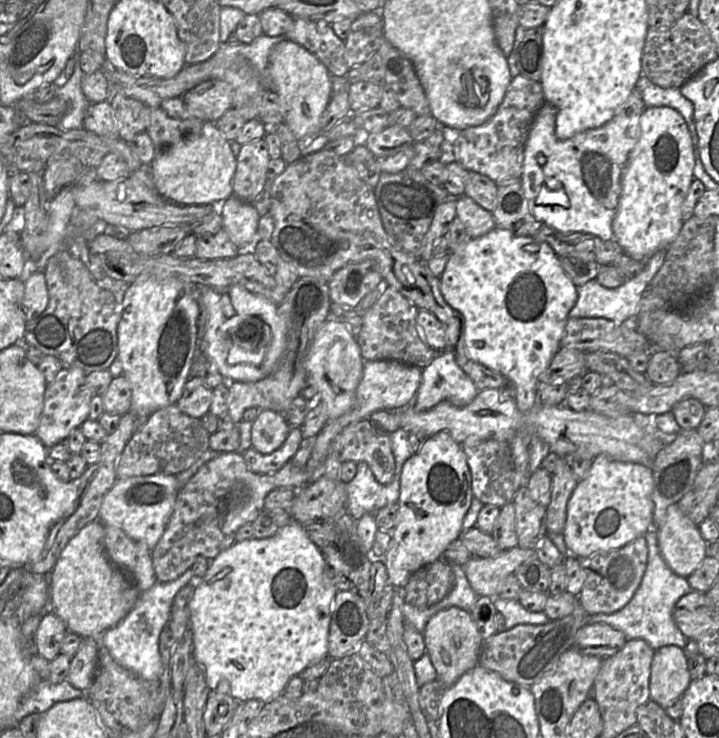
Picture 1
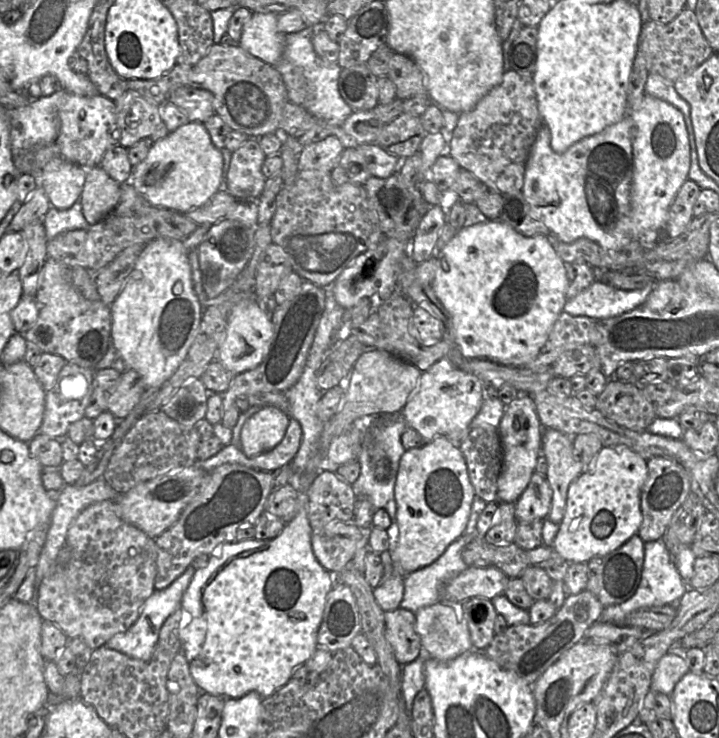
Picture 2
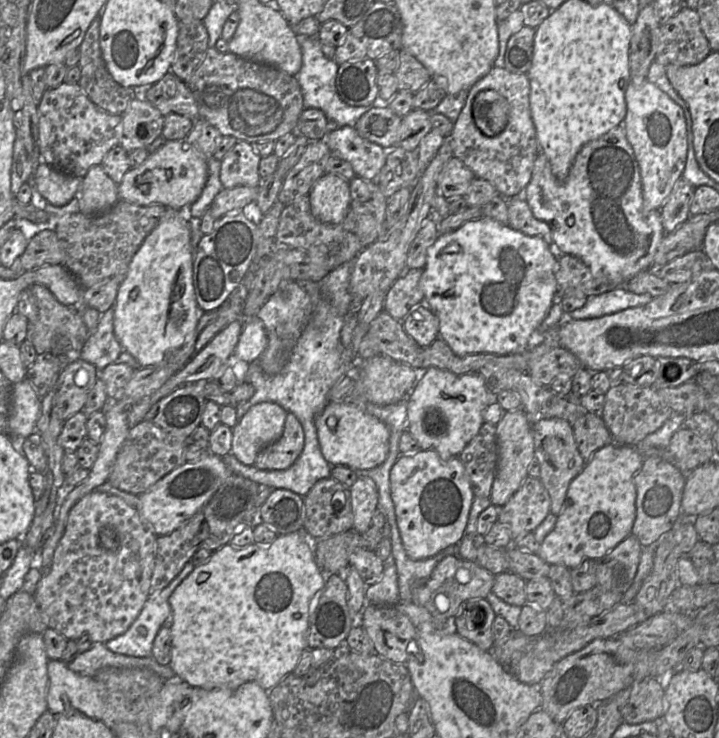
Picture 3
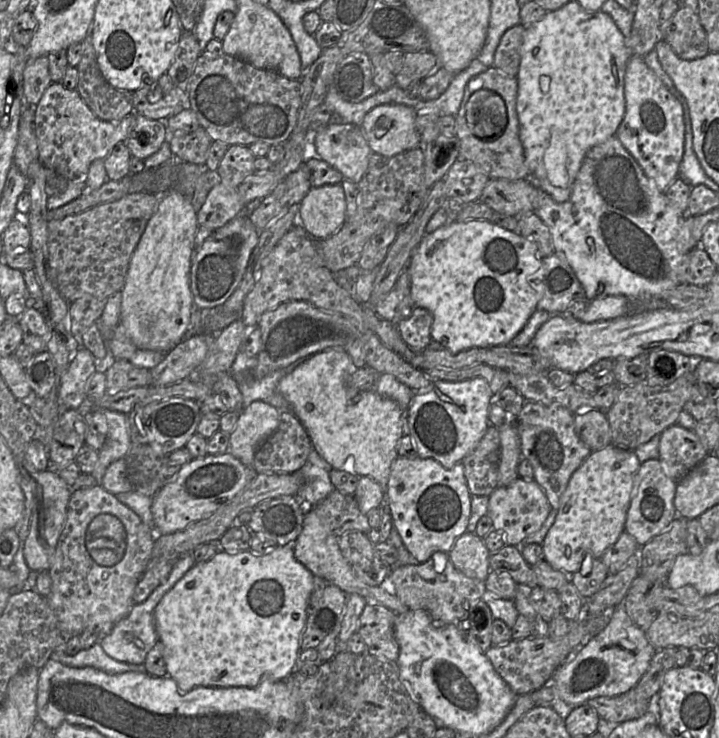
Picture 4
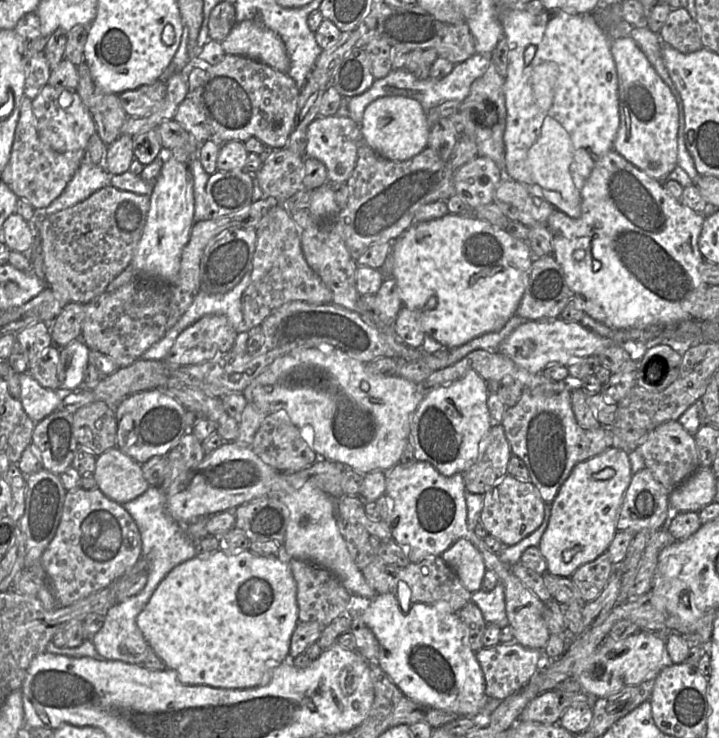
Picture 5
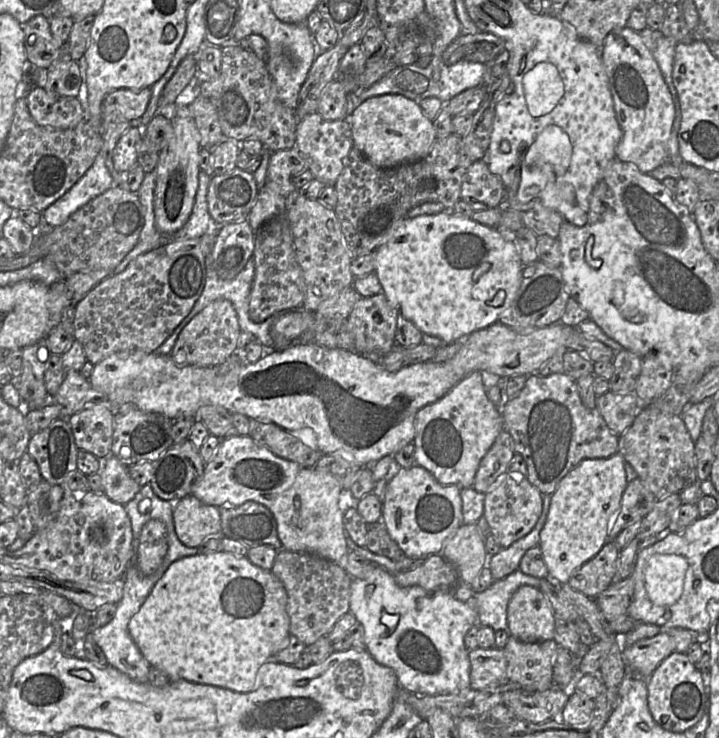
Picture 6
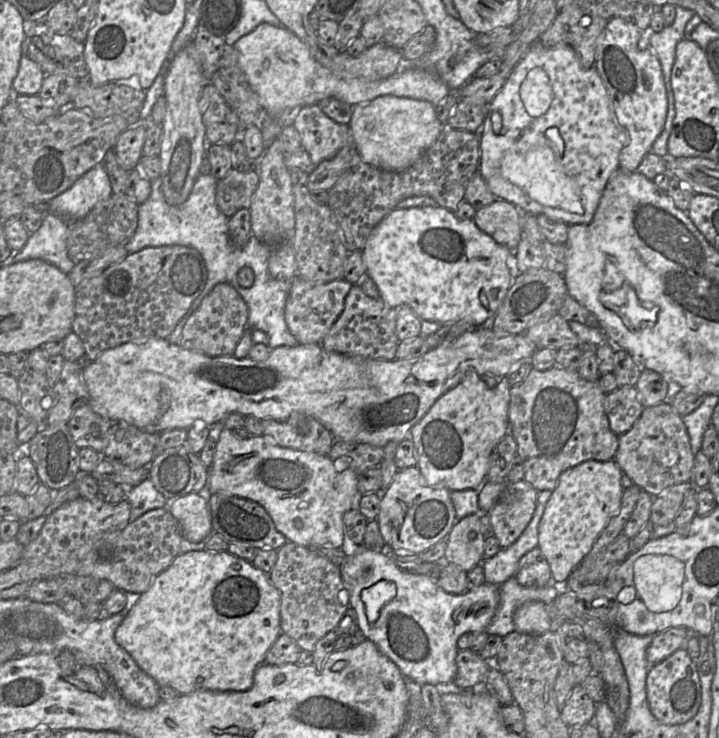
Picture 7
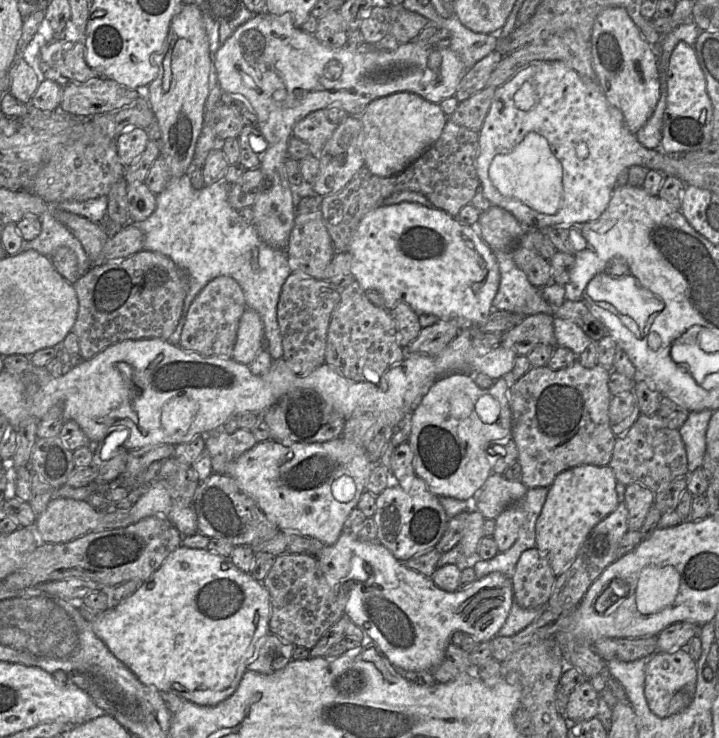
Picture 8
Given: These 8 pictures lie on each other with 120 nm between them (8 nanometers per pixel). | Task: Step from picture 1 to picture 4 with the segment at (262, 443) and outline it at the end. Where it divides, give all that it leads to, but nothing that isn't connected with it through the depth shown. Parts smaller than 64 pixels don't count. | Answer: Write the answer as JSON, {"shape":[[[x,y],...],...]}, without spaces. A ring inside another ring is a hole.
{"shape":[[[254,401],[239,413],[230,434],[229,452],[244,465],[252,467],[256,450],[278,427],[280,412],[262,401]]]}

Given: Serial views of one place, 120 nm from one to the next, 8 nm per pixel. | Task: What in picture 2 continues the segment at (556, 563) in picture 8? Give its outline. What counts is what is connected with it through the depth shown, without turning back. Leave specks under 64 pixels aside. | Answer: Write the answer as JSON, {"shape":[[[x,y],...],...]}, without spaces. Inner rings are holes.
{"shape":[[[602,447],[593,460],[590,469],[582,472],[569,486],[565,513],[552,547],[540,545],[526,551],[529,565],[540,565],[557,553],[568,563],[587,563],[591,558],[604,556],[624,544],[637,534],[642,523],[641,491],[647,479],[647,461],[627,447]]]}

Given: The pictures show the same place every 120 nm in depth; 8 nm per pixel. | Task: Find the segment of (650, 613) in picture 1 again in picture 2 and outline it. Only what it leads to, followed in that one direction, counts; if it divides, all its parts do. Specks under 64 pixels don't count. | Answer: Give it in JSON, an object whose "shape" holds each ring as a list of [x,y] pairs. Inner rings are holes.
{"shape":[[[662,539],[645,542],[644,549],[645,556],[642,575],[635,593],[622,603],[604,607],[598,621],[625,625],[625,617],[634,610],[645,607],[661,606],[670,604],[673,601],[679,601],[681,596],[688,590],[688,584],[685,582],[686,580],[680,575],[674,563],[674,558]]]}

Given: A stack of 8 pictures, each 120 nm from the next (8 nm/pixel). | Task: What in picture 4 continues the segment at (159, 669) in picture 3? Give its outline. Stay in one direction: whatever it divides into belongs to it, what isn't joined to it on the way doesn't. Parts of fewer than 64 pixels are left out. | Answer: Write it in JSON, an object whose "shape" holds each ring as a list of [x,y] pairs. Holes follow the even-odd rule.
{"shape":[[[99,642],[74,656],[68,656],[65,652],[53,652],[51,659],[69,667],[93,667],[110,674],[122,674],[126,672],[146,673],[144,664],[129,664],[109,657]]]}

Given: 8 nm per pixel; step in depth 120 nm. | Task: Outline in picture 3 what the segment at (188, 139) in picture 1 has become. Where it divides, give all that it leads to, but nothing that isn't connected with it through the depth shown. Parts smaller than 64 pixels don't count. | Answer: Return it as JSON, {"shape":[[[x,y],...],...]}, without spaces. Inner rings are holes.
{"shape":[[[166,140],[156,152],[149,154],[138,167],[131,168],[124,175],[118,185],[119,199],[135,205],[148,206],[162,204],[167,208],[186,210],[201,195],[208,178],[208,159],[197,148],[186,143],[185,140]]]}

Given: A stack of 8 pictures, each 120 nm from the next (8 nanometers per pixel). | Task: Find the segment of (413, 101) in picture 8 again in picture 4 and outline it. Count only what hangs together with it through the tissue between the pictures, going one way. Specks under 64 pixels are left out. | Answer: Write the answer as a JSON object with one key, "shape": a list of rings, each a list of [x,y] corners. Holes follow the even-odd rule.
{"shape":[[[382,104],[374,107],[364,117],[361,129],[373,153],[391,157],[421,145],[416,127],[418,111],[405,104]]]}

